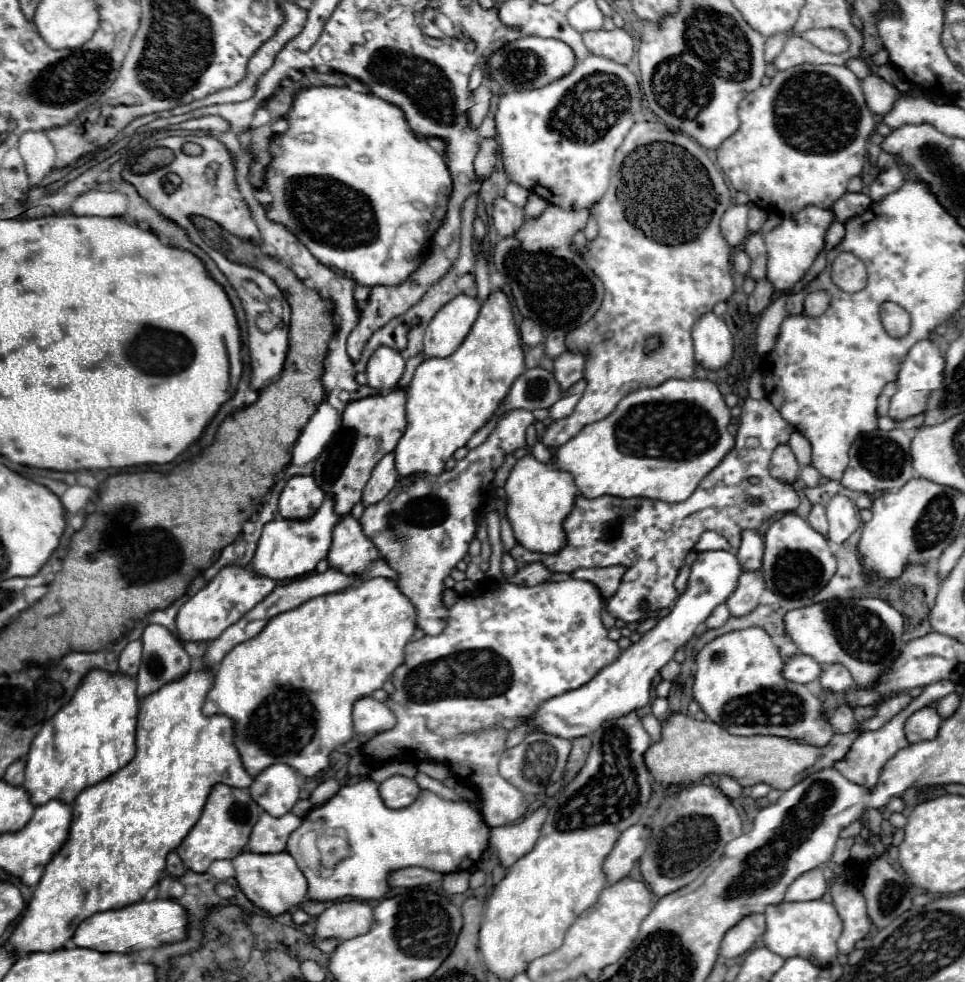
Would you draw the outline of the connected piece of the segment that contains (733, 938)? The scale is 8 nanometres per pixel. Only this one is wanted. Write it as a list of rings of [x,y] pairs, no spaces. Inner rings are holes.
[[[761,913],[747,915],[725,933],[719,953],[727,959],[735,959],[745,951],[749,951],[753,943],[763,935],[763,931],[765,931],[765,915]]]

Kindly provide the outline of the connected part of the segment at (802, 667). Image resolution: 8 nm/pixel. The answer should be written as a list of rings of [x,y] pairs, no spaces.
[[[791,655],[783,663],[783,677],[787,681],[809,683],[809,681],[815,681],[819,673],[821,673],[821,665],[807,655]]]

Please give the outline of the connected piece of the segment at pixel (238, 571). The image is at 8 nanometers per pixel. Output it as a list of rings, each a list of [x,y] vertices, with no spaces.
[[[225,565],[201,591],[197,591],[191,599],[183,603],[177,613],[177,629],[181,639],[185,641],[213,641],[217,639],[229,625],[237,623],[249,609],[253,609],[259,601],[263,601],[273,589],[277,581],[269,577],[255,575],[249,567]]]

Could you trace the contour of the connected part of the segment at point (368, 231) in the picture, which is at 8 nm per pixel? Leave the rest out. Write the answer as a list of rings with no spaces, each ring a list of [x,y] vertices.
[[[307,87],[295,93],[291,111],[287,113],[289,129],[279,135],[279,153],[273,155],[267,171],[265,171],[265,189],[273,195],[273,201],[267,207],[267,219],[281,223],[287,231],[291,231],[317,261],[327,267],[335,267],[359,285],[375,287],[375,285],[395,285],[403,283],[411,271],[415,271],[415,263],[419,263],[419,255],[423,255],[423,247],[427,245],[425,223],[431,219],[443,219],[443,207],[447,207],[447,195],[451,195],[451,175],[447,171],[447,163],[443,155],[433,151],[425,139],[415,137],[411,127],[407,127],[407,119],[403,119],[403,111],[399,107],[391,107],[391,103],[383,99],[375,99],[369,93],[355,93],[347,87]]]

